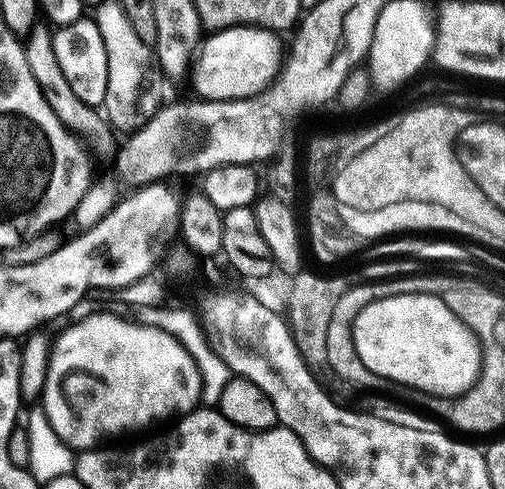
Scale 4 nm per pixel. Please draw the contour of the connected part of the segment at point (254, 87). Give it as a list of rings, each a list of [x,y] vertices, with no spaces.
[[[240,26],[238,28],[220,28],[212,31],[211,36],[202,41],[193,60],[191,80],[195,83],[196,97],[205,100],[240,100],[246,96],[256,96],[268,84],[274,81],[281,67],[281,52],[279,56],[280,37],[270,28],[252,28]]]

